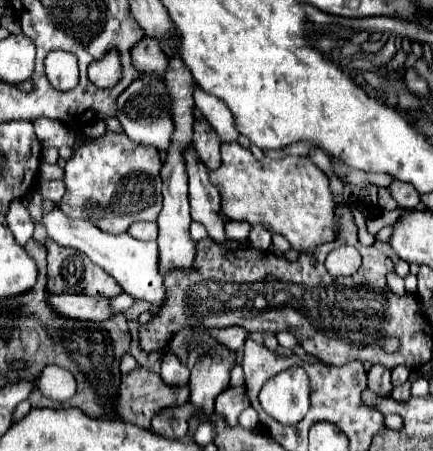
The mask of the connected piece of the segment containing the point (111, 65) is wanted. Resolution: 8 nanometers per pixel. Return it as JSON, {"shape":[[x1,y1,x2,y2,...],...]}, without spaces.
{"shape":[[107,53,101,61,89,65,89,81,99,89,111,89,121,81,121,61,119,53]]}

